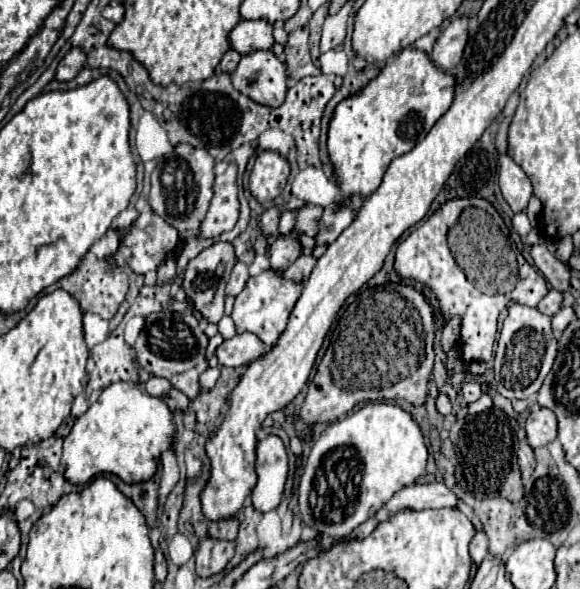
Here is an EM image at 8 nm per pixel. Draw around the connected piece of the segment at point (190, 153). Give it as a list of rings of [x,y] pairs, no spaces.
[[[176,145],[174,151],[160,159],[156,169],[152,171],[152,189],[150,189],[150,207],[156,215],[160,215],[170,227],[174,227],[180,239],[188,239],[198,235],[200,223],[208,211],[208,203],[212,199],[212,183],[214,183],[214,159],[208,151],[192,147],[192,145]]]

